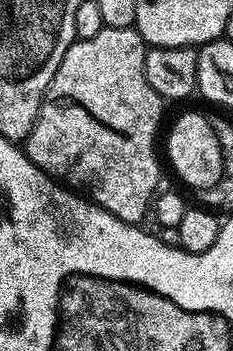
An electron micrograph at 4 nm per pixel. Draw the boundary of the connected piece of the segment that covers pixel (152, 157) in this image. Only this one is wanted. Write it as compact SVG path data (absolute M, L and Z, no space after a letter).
M106 27L102 31L98 31L98 35L94 35L94 39L73 41L71 47L66 51L54 79L49 83L48 89L44 93L44 99L40 103L40 110L36 116L36 126L28 132L22 145L24 152L41 171L73 191L83 191L92 204L102 206L110 215L122 219L128 225L140 225L143 222L143 217L149 216L153 200L161 188L160 161L156 158L156 132L159 131L160 120L164 117L166 101L165 98L158 95L158 91L154 91L154 87L150 87L150 83L146 79L145 52L146 42L135 27L130 29L109 29Z

